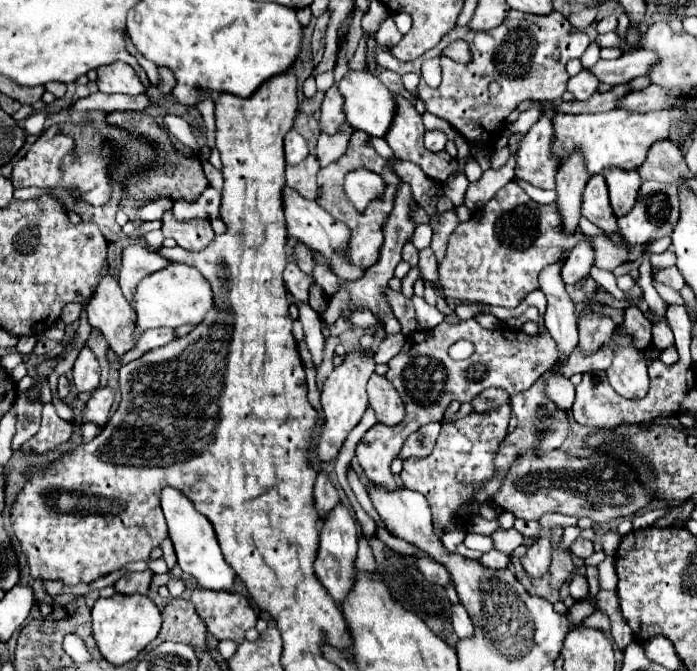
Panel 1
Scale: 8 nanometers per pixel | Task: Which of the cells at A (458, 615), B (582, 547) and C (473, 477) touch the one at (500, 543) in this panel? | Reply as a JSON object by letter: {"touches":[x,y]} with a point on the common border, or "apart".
{"A":"apart","B":"apart","C":"apart"}

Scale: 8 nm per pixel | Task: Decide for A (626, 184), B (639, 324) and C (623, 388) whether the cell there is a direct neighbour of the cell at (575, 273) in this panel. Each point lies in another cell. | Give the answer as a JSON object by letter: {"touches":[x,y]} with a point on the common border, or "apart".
{"A":"apart","B":"apart","C":"apart"}

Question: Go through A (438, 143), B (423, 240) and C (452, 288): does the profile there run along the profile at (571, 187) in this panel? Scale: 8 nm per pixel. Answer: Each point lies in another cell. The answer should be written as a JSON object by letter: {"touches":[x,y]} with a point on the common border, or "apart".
{"A":"apart","B":"apart","C":{"touches":[562,220]}}

